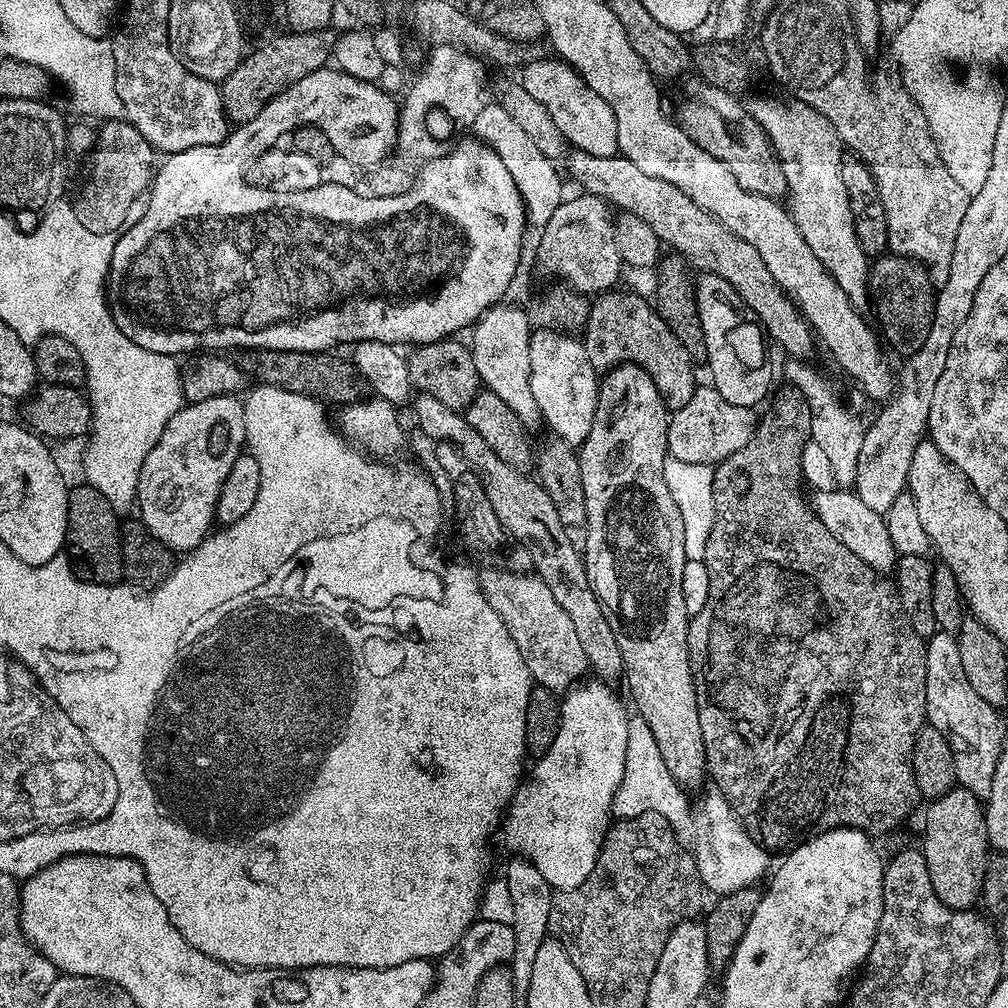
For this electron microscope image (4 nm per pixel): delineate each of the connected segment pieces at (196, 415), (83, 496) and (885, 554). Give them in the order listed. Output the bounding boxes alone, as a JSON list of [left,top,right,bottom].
[[136,395,245,553],[66,482,124,586],[810,491,898,574]]

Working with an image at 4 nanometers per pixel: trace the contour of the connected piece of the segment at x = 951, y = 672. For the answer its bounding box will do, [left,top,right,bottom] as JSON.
[926,630,1005,798]

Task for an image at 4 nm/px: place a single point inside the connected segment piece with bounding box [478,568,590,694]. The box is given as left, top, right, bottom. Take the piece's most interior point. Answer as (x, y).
(542, 631)

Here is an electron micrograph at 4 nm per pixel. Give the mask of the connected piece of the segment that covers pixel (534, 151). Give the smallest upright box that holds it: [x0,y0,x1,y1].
[470,103,565,225]

